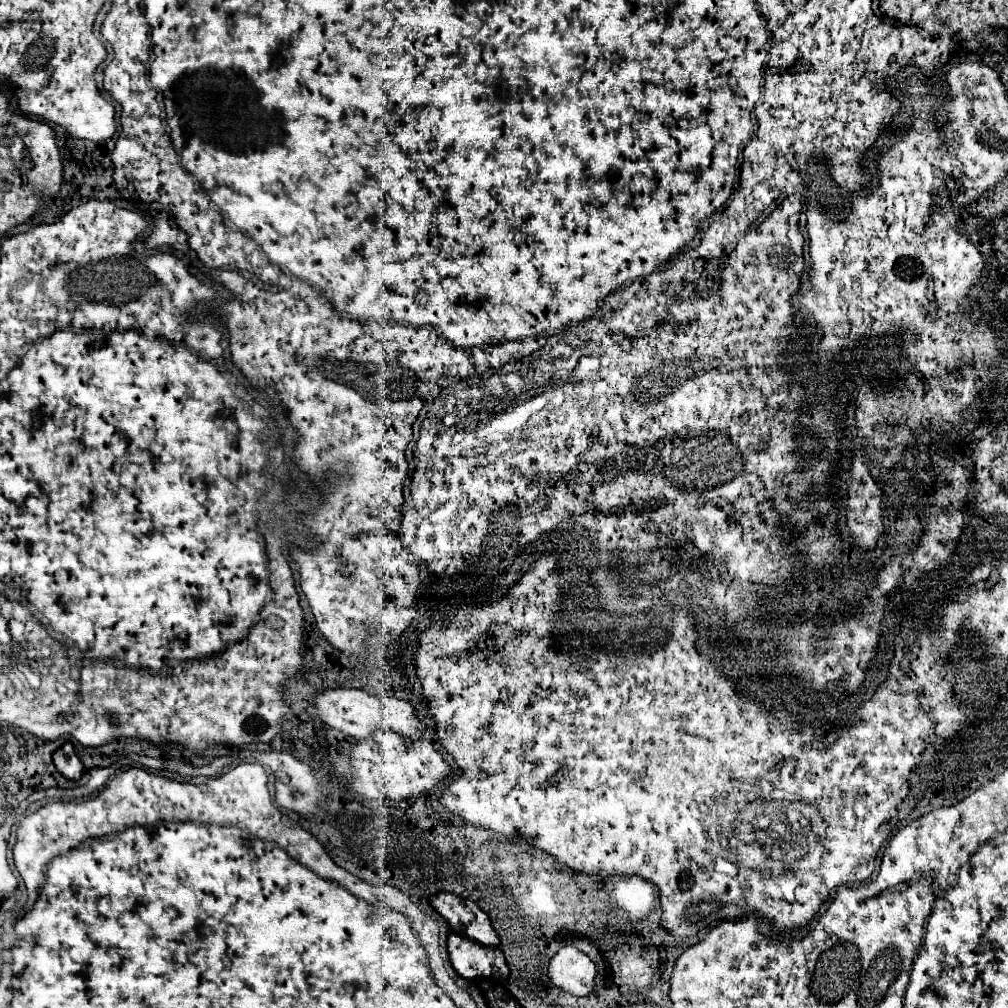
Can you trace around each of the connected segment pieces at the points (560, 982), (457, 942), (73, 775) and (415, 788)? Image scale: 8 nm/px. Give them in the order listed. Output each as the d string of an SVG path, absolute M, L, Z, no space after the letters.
M566 946L556 952L548 968L550 980L574 996L588 996L596 986L596 966L580 950Z
M450 934L448 952L454 970L468 980L494 978L496 972L506 970L506 960L500 948L488 948L472 942L470 938Z
M66 742L60 750L54 752L54 766L68 780L80 780L82 776L82 762L74 754L74 748L70 742Z
M378 730L372 738L358 742L352 748L354 766L354 790L366 798L390 798L390 800L418 800L430 798L440 788L440 782L452 774L450 764L442 758L430 740L420 738L410 748L404 746L404 738L392 730Z

